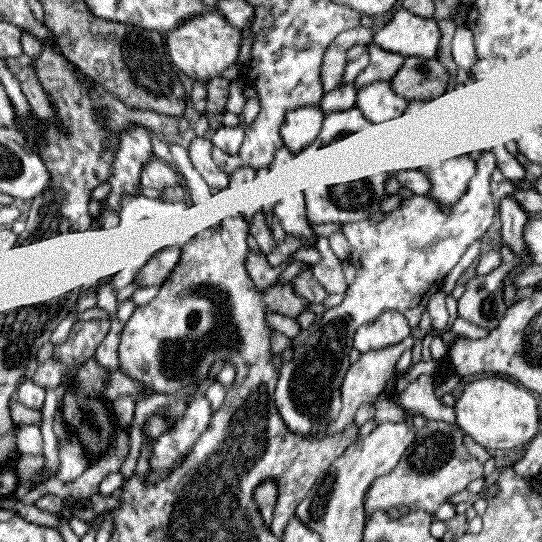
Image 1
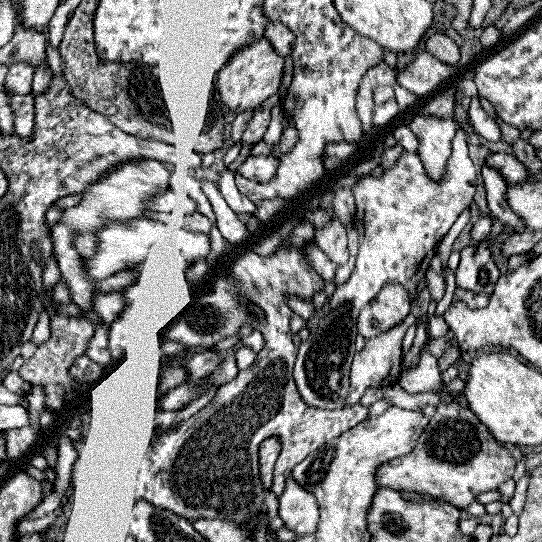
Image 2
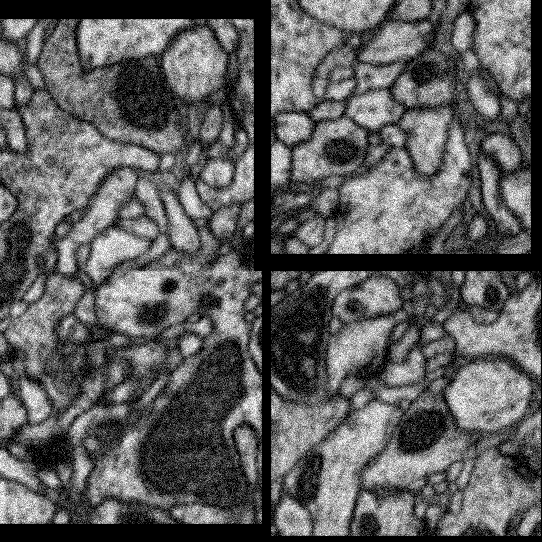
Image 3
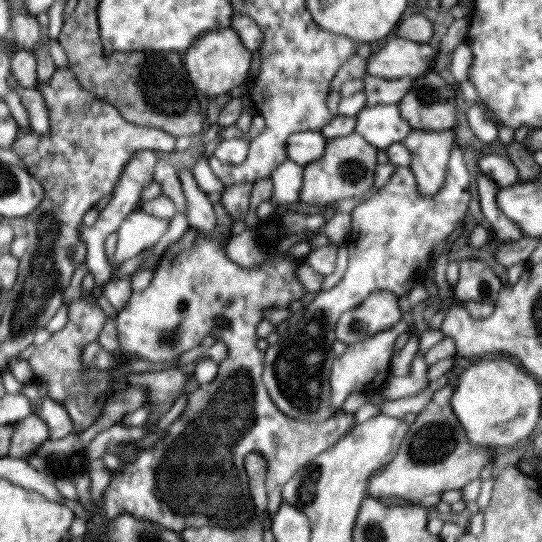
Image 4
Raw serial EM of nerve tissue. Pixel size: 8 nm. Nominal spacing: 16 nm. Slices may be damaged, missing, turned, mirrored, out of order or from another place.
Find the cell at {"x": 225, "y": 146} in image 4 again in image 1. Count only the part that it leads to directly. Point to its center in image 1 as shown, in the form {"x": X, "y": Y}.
{"x": 231, "y": 140}

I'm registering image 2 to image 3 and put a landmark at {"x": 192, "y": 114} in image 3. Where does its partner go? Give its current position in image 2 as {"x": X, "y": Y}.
{"x": 240, "y": 121}

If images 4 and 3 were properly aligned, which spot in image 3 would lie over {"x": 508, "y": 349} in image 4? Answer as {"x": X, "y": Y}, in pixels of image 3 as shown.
{"x": 508, "y": 351}

